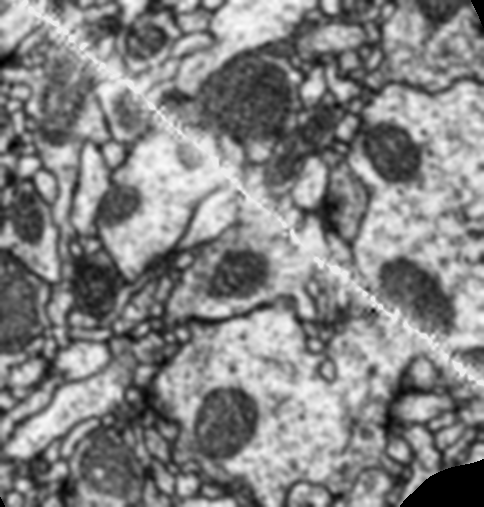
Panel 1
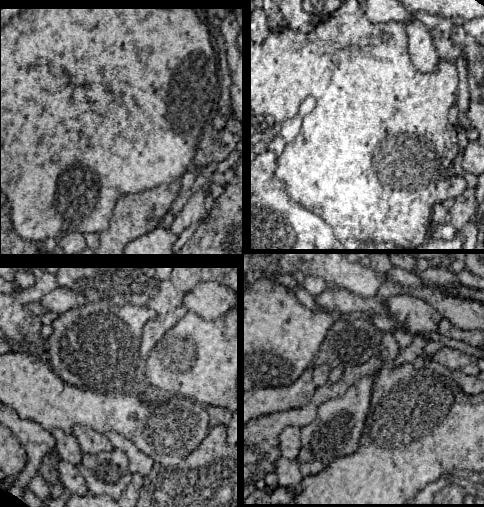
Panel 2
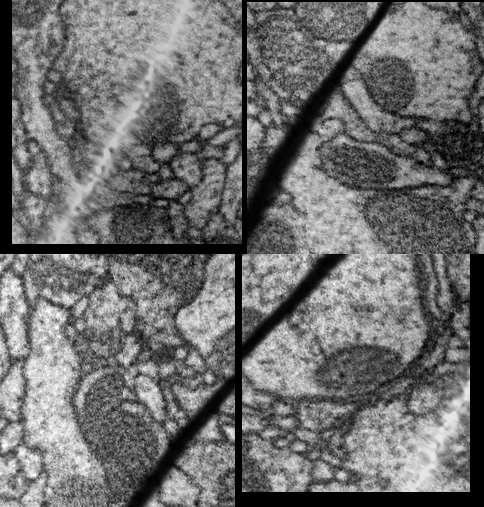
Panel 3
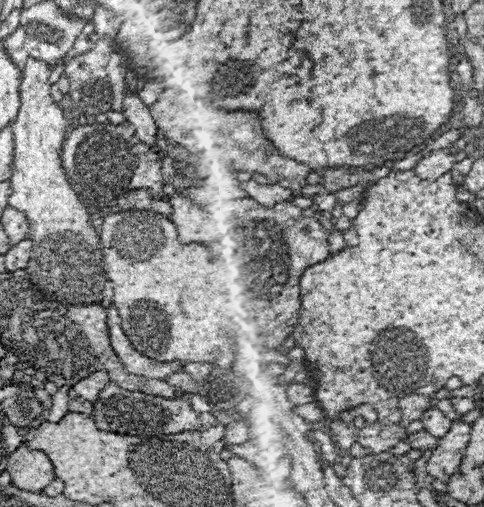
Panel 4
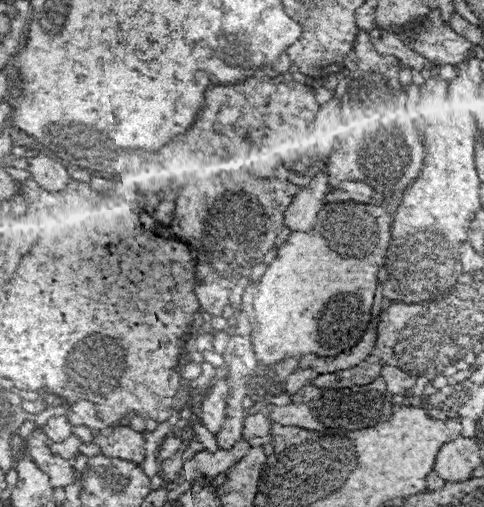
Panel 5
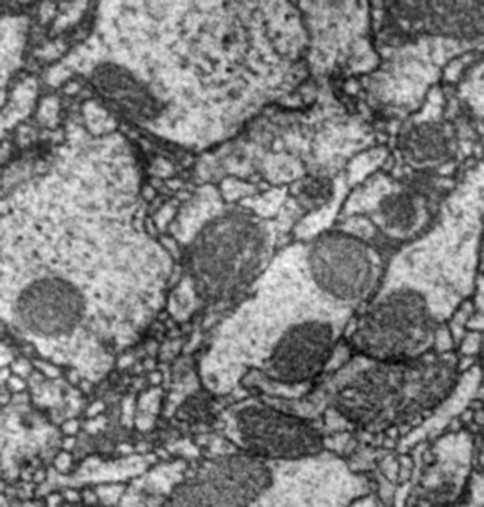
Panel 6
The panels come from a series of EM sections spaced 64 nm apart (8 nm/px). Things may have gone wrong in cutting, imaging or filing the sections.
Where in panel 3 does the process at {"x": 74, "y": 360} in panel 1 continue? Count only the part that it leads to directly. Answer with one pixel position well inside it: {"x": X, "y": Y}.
{"x": 37, "y": 181}

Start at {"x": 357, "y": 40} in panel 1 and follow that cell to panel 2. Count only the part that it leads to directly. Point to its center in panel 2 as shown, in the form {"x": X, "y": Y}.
{"x": 17, "y": 324}

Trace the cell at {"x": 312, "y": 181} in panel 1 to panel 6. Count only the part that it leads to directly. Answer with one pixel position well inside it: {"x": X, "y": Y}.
{"x": 270, "y": 204}

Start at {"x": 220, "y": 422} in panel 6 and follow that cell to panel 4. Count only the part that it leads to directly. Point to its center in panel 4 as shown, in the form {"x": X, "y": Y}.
{"x": 179, "y": 380}

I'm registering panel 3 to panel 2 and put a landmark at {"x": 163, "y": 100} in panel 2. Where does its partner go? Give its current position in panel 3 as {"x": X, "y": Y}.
{"x": 328, "y": 348}

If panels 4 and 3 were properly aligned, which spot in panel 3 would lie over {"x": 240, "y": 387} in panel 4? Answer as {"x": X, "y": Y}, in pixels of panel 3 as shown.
{"x": 481, "y": 147}

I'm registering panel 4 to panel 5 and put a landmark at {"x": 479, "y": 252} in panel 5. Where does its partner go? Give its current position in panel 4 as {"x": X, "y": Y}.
{"x": 11, "y": 259}

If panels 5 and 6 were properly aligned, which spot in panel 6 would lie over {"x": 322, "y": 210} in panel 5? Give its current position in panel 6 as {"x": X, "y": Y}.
{"x": 322, "y": 237}

